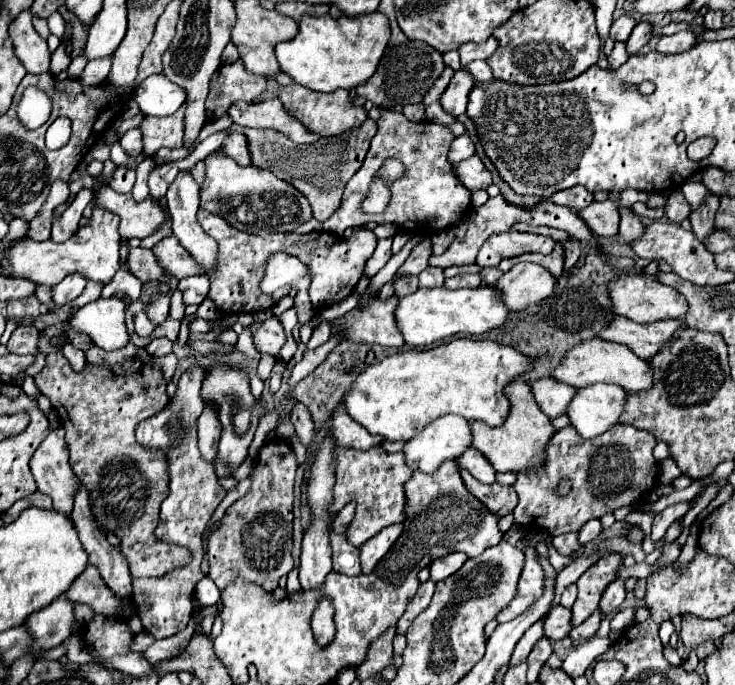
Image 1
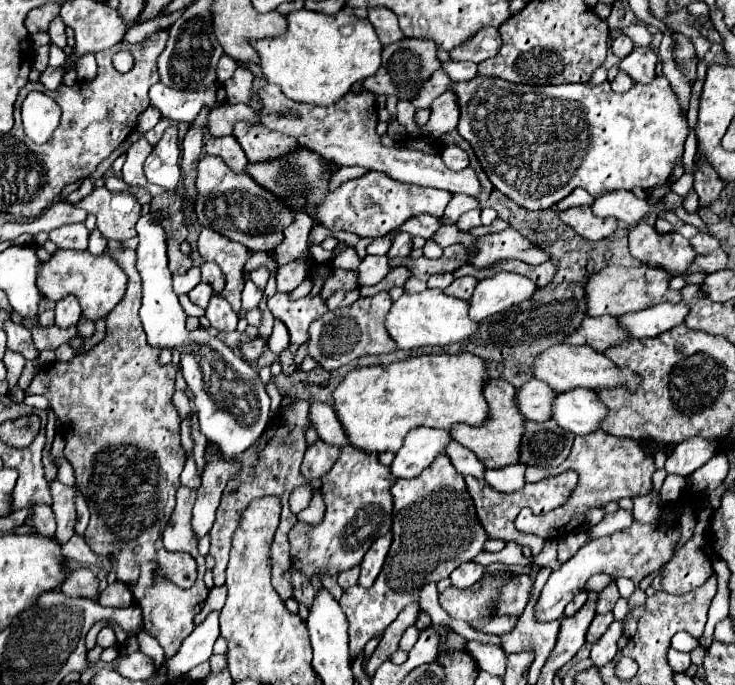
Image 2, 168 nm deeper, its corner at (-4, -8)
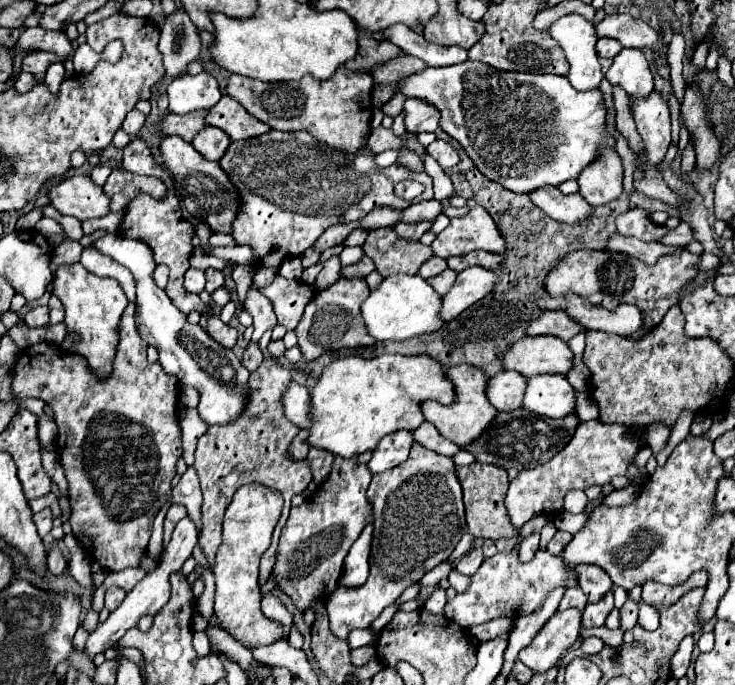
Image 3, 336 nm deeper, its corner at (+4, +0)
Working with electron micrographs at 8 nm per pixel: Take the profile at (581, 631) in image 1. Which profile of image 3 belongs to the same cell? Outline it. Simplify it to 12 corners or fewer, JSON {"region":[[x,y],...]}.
{"region":[[613,591],[587,603],[583,627],[601,627],[613,609]]}

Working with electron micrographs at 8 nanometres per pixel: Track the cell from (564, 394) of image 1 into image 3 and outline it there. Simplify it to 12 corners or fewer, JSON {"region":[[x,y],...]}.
{"region":[[501,371],[487,381],[497,411],[521,407],[525,377]]}

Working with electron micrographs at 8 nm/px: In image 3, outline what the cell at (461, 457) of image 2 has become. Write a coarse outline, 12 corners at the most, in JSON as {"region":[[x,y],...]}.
{"region":[[433,423],[413,429],[413,441],[449,457],[459,451]]}

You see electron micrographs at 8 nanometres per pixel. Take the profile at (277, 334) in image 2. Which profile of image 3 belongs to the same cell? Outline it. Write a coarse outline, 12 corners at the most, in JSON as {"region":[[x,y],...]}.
{"region":[[247,293],[245,309],[253,317],[253,341],[277,325],[271,301]]}

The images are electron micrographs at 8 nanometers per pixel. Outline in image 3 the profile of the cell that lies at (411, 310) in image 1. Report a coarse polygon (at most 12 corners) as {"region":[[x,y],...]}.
{"region":[[419,275],[385,277],[361,303],[375,341],[437,331],[441,297]]}

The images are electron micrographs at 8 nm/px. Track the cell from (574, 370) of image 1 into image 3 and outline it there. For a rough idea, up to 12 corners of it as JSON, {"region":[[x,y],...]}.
{"region":[[553,335],[521,337],[503,367],[525,377],[567,375],[573,353]]}

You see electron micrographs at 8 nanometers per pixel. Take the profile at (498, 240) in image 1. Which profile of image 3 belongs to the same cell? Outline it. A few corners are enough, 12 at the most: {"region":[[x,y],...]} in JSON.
{"region":[[481,205],[451,219],[431,247],[437,257],[473,249],[501,253],[505,239]]}

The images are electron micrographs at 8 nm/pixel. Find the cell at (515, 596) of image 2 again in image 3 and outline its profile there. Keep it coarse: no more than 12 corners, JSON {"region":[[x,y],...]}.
{"region":[[539,549],[483,561],[443,615],[469,629],[530,615],[553,587],[575,587],[573,569]]}

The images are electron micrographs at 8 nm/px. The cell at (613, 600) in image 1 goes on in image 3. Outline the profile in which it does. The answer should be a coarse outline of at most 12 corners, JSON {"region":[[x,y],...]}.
{"region":[[577,565],[579,587],[595,603],[613,587],[597,565]]}

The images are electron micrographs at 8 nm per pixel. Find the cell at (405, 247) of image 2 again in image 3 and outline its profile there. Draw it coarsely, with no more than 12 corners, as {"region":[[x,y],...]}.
{"region":[[431,221],[397,223],[397,235],[421,239],[431,229]]}

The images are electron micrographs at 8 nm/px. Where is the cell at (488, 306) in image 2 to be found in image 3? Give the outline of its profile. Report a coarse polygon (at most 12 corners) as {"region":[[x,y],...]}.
{"region":[[461,271],[441,299],[439,317],[455,319],[493,291],[495,273]]}

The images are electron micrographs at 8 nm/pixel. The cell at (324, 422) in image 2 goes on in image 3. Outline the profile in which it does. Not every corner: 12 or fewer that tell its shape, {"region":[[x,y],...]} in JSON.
{"region":[[291,381],[285,417],[301,429],[311,423],[309,391]]}

